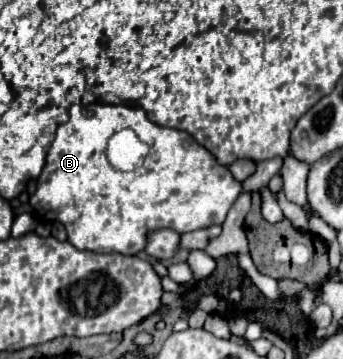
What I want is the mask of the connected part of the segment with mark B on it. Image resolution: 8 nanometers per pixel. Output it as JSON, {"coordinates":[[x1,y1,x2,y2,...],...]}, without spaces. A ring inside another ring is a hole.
{"coordinates":[[95,102,87,106,71,106,69,120,57,128,55,140,47,152,45,168,37,180,37,190,31,196,31,208,37,214,43,214,49,222,61,222,69,242,77,248,139,254,145,250,147,238,155,230,171,228,177,232,191,232,211,224,223,224,239,192,241,184,233,178,229,168,221,166,215,156,187,132,153,124,141,108],[123,128,131,128,151,148,149,158,153,158,153,164,143,164,133,172,119,172,107,162,107,142]]}

